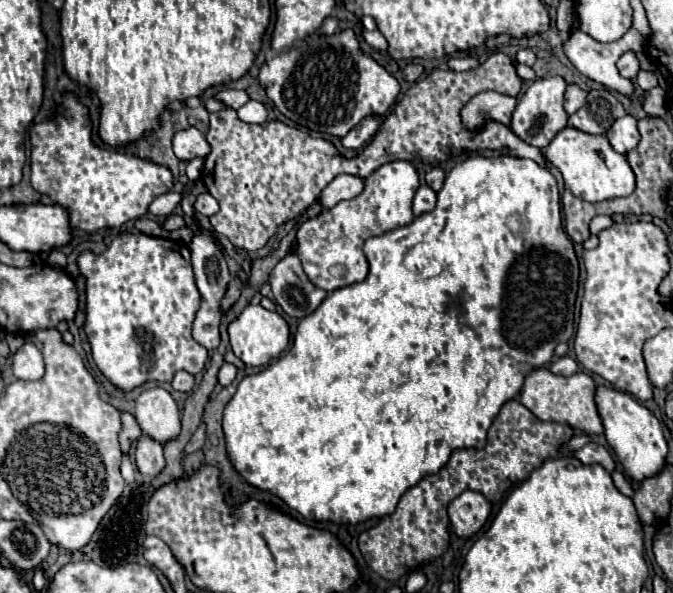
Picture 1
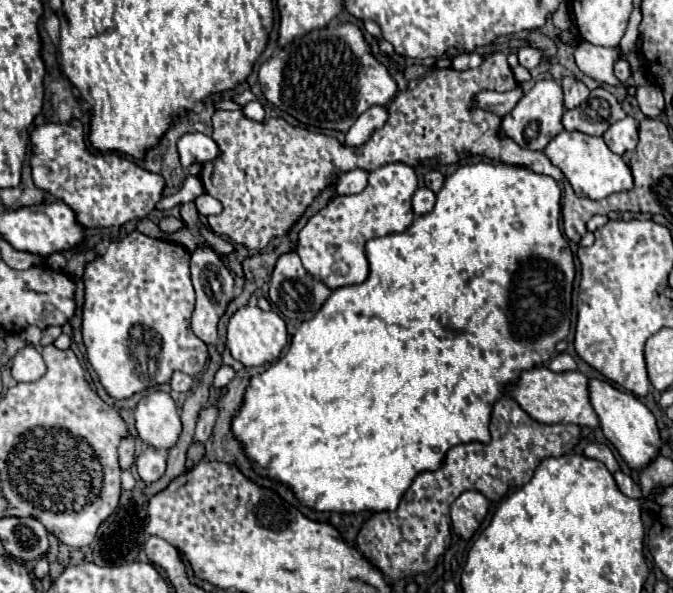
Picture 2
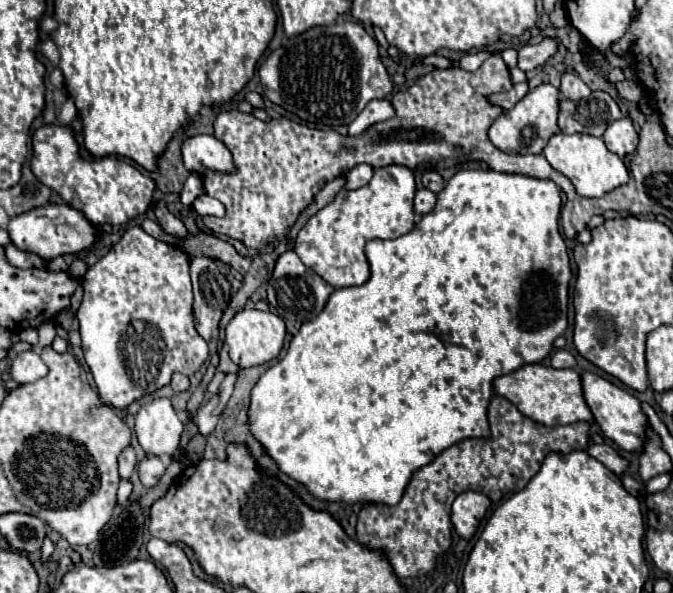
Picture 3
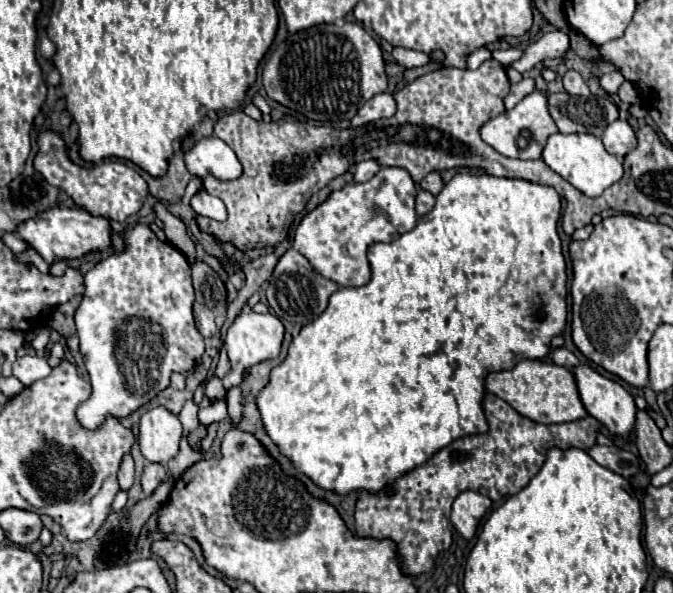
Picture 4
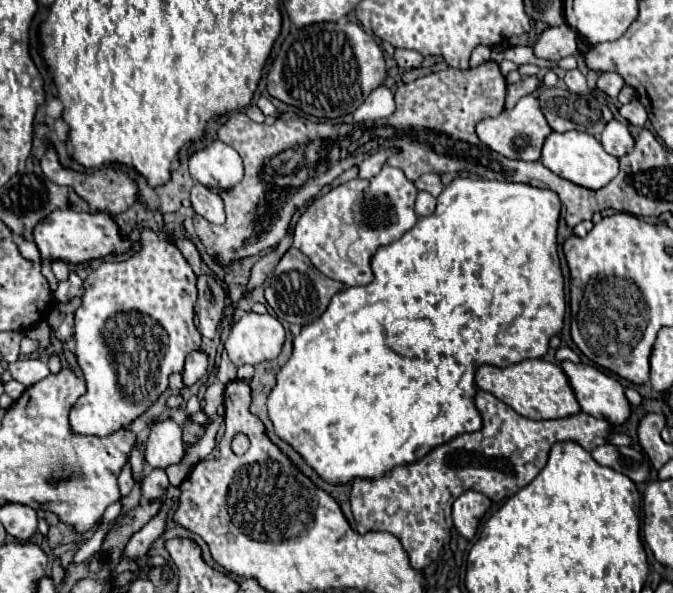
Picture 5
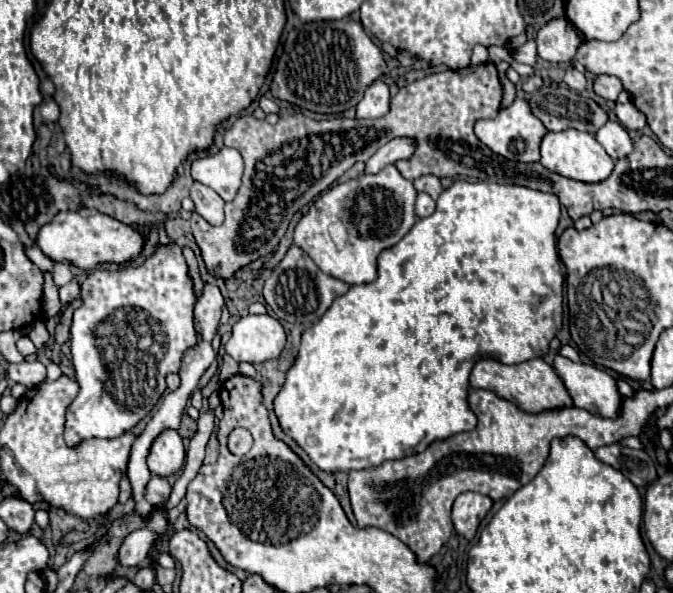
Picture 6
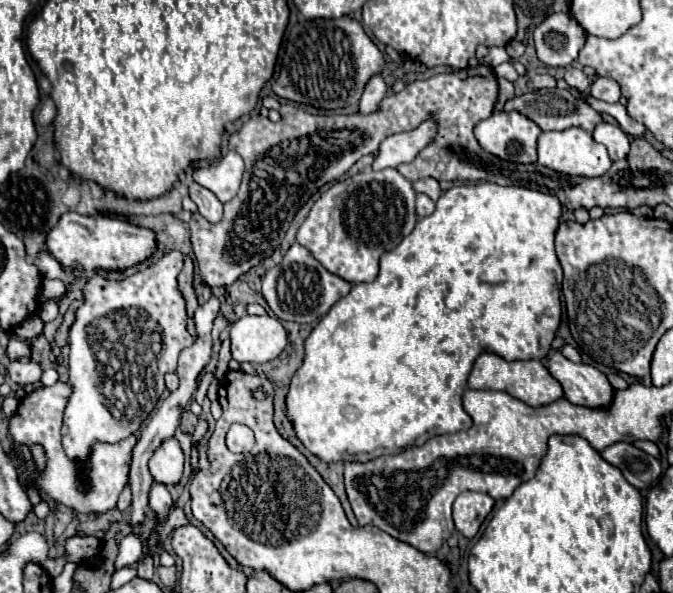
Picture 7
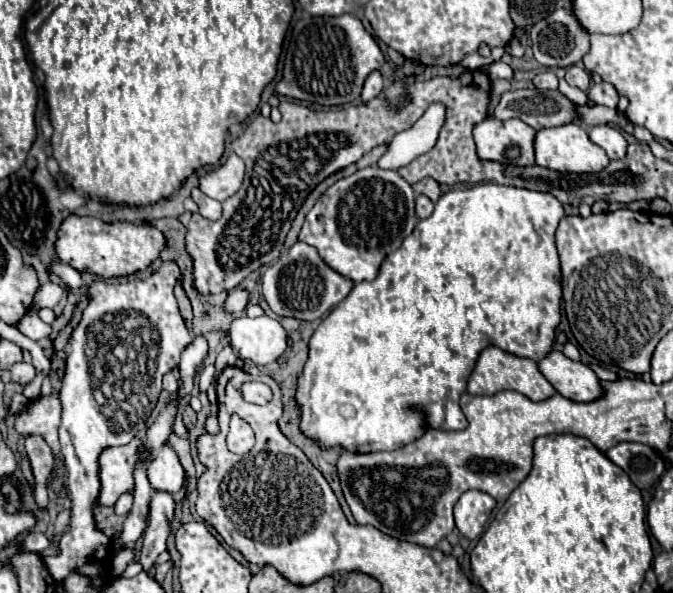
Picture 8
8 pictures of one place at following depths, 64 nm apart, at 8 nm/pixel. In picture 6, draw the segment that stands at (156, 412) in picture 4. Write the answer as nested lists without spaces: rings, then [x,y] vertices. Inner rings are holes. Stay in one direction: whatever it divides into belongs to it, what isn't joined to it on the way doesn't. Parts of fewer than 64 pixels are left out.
[[[168,428],[160,432],[160,436],[156,436],[156,440],[152,442],[152,448],[148,454],[150,472],[168,478],[182,468],[184,460],[186,460],[186,452],[178,430]]]

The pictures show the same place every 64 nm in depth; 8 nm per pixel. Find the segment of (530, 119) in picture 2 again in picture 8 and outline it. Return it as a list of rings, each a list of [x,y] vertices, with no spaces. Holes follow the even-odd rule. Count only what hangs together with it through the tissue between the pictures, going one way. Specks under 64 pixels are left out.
[[[488,116],[474,126],[474,140],[478,156],[514,166],[534,164],[534,136],[536,130],[522,120],[496,120]]]

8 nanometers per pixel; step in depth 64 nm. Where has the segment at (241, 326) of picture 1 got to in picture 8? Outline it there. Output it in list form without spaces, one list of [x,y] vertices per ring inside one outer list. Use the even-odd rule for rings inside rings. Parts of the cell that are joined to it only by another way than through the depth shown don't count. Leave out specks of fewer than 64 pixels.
[[[266,314],[260,318],[236,318],[228,336],[238,358],[254,362],[256,366],[274,362],[286,350],[286,332],[282,324]]]

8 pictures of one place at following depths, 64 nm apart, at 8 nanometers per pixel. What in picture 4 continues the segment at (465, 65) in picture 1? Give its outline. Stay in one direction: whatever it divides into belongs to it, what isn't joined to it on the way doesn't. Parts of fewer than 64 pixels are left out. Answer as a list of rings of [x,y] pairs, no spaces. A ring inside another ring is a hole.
[[[478,48],[478,50],[475,50],[466,58],[466,68],[468,70],[476,70],[478,66],[484,62],[484,60],[490,59],[490,50],[486,50],[486,48]]]

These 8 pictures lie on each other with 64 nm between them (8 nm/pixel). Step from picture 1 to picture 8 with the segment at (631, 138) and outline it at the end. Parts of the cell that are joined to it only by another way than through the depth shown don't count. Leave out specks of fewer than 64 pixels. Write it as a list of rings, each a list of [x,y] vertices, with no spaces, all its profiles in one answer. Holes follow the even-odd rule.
[[[596,124],[588,130],[588,136],[592,142],[596,142],[598,146],[602,146],[608,154],[610,160],[616,160],[616,158],[624,158],[626,156],[626,138],[622,136],[620,128],[616,126],[610,126],[610,124]]]

